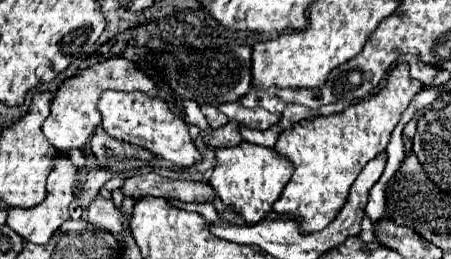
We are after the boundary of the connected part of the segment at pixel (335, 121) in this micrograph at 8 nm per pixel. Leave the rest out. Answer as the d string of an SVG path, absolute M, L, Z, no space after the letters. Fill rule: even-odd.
M397 64L379 94L361 100L341 114L315 116L285 128L275 144L275 152L293 164L293 174L273 210L295 218L305 234L323 230L343 208L349 188L363 166L387 148L393 128L419 90L423 90L423 84L409 76L409 64Z

